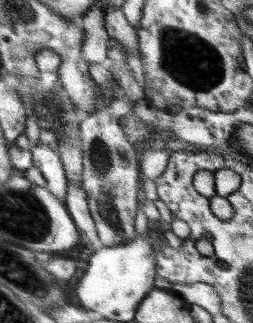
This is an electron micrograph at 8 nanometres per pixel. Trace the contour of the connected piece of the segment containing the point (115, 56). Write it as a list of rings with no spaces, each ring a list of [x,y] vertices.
[[[120,42],[107,49],[106,64],[117,79],[121,87],[121,93],[116,103],[110,104],[107,108],[96,109],[79,123],[79,138],[81,139],[83,180],[82,187],[87,195],[89,213],[98,231],[99,245],[103,247],[116,247],[128,244],[134,240],[135,217],[137,215],[137,193],[142,178],[139,148],[130,143],[124,133],[120,118],[127,115],[133,109],[134,103],[146,98],[145,90],[140,87],[128,62],[126,52],[128,49]]]

